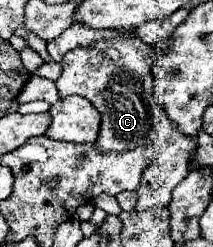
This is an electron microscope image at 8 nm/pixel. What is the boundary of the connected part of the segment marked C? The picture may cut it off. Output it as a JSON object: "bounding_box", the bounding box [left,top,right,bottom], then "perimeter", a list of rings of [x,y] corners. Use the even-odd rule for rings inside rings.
{"bounding_box":[56,32,196,211],"perimeter":[[[120,32],[120,36],[114,36],[110,40],[100,40],[92,46],[80,46],[68,52],[62,60],[64,72],[56,80],[58,94],[62,98],[78,94],[90,100],[100,110],[102,126],[96,146],[104,152],[120,152],[154,142],[156,146],[160,146],[158,156],[144,170],[140,186],[135,191],[137,211],[154,207],[168,208],[172,190],[188,176],[188,152],[196,146],[192,144],[192,140],[188,140],[188,136],[180,136],[180,132],[172,128],[166,112],[160,110],[160,104],[156,104],[152,86],[152,60],[156,60],[156,56],[158,54],[154,52],[154,48],[134,36],[124,36]]]}

